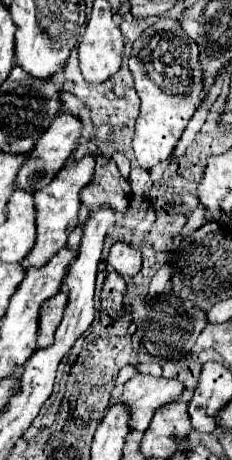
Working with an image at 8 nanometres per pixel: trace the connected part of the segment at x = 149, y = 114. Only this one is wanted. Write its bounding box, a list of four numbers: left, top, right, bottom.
[129,17,203,169]

